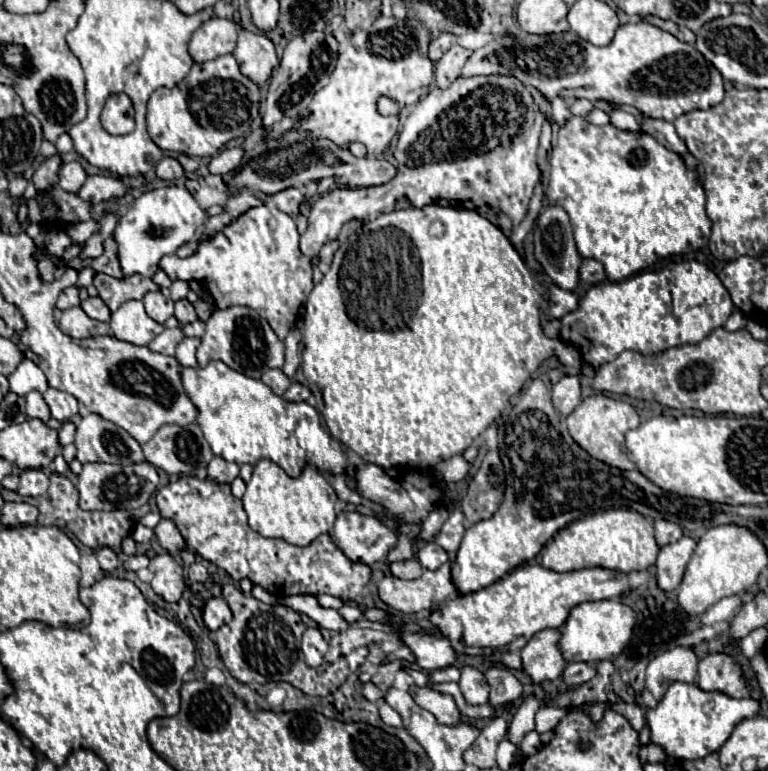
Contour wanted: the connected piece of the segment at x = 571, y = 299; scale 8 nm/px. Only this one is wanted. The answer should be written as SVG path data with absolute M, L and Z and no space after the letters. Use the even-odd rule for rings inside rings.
M557 285L549 287L549 307L551 307L551 315L555 319L561 319L563 315L567 315L569 311L575 311L579 303L579 295L573 291L565 291Z

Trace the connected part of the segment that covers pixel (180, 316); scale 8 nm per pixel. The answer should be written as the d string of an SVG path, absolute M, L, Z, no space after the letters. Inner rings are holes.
M179 299L179 301L175 301L175 317L181 325L187 325L197 319L197 313L187 299Z

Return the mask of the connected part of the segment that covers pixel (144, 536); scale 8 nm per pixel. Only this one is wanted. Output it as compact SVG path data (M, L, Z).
M135 523L133 531L131 531L131 537L137 541L137 543L143 543L143 541L149 541L153 537L153 529L147 529L145 525L141 523Z

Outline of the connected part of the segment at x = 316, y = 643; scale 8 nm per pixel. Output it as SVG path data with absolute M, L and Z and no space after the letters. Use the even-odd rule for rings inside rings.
M307 629L303 633L303 641L301 641L301 649L305 655L305 663L309 667L319 667L323 663L323 655L327 653L327 641L323 639L319 629Z

